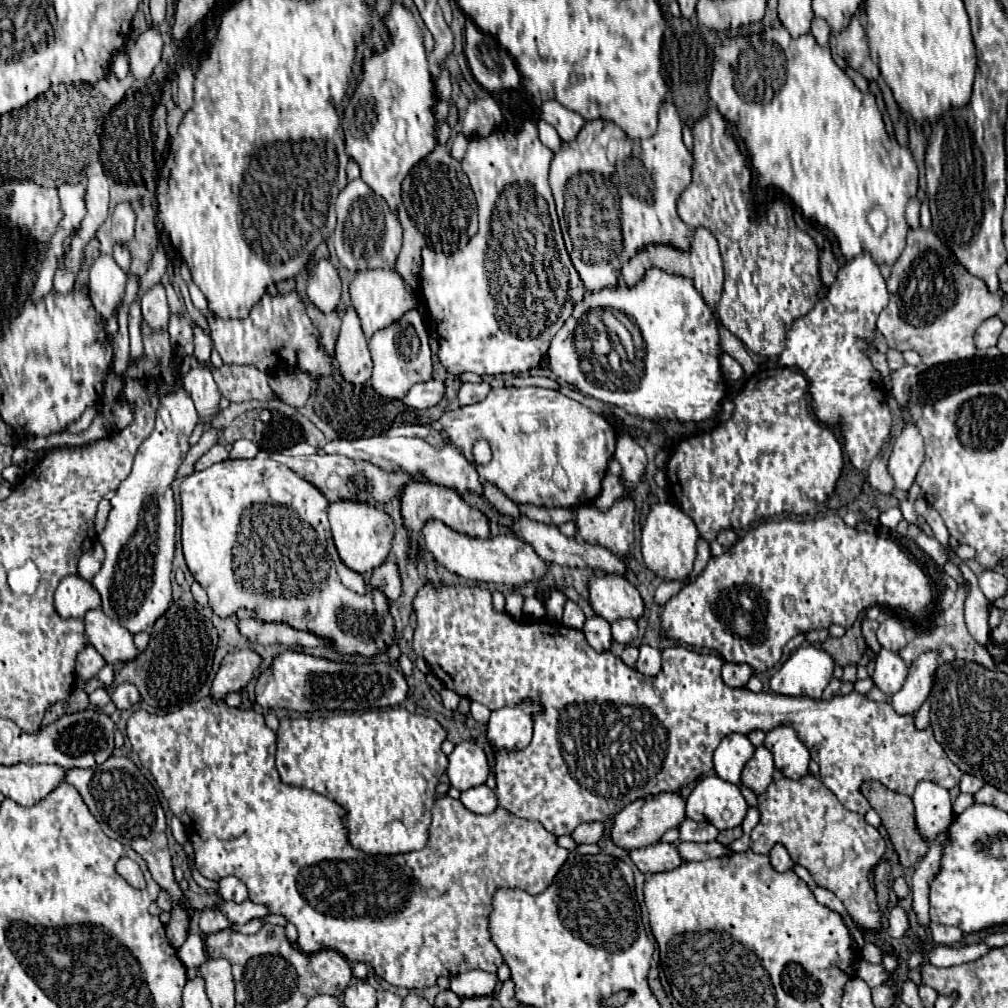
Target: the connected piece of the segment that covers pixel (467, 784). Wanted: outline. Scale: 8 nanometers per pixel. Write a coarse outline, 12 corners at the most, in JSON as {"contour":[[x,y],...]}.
{"contour":[[473,741],[449,755],[447,775],[459,791],[489,777],[485,751]]}

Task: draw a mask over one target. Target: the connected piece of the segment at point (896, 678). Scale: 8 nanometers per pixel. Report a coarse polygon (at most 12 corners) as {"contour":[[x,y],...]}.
{"contour":[[881,649],[873,681],[893,695],[907,679],[909,663],[899,653]]}

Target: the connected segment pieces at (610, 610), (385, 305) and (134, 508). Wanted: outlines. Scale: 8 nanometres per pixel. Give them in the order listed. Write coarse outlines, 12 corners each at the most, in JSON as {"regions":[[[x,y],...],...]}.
{"regions":[[[603,575],[587,583],[593,611],[613,623],[639,619],[631,581]],[[395,269],[349,287],[367,339],[417,305]],[[183,383],[115,491],[91,583],[133,635],[171,601]]]}

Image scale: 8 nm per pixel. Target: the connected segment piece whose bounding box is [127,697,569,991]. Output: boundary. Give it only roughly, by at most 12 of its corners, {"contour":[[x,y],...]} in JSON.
{"contour":[[253,709],[135,711],[195,867],[411,991],[503,957],[499,887],[569,851],[449,795],[429,841],[349,843]]}

